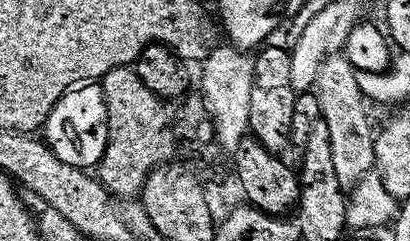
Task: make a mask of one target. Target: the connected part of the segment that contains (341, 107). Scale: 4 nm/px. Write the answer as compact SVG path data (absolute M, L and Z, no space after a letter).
M338 52L322 62L315 83L321 105L320 121L325 122L331 132L331 161L335 163L335 176L339 176L343 188L356 187L375 166L375 126L369 123L369 114L365 111L367 98L362 94L358 75L344 53Z

